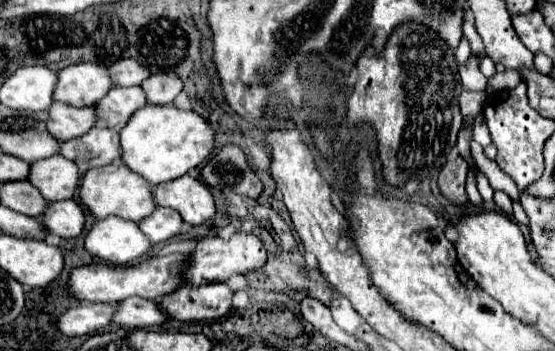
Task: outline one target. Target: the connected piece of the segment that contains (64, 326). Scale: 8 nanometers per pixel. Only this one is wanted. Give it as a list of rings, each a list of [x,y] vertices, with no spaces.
[[[77,303],[57,317],[57,327],[63,335],[91,335],[113,327],[117,303]]]

